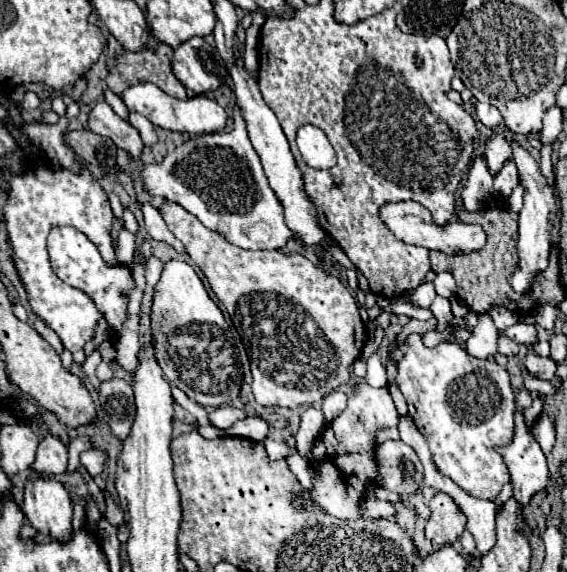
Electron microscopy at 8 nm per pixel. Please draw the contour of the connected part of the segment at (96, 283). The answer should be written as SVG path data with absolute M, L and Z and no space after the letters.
M71 226L51 228L47 238L47 250L49 250L49 258L55 274L65 284L83 290L95 302L97 310L105 316L107 326L113 332L113 342L119 342L123 324L127 320L129 296L131 296L131 290L135 288L135 278L131 268L127 268L125 264L107 264L103 256L99 256L99 250L95 248L95 244L91 244L91 240L83 236L83 232Z

